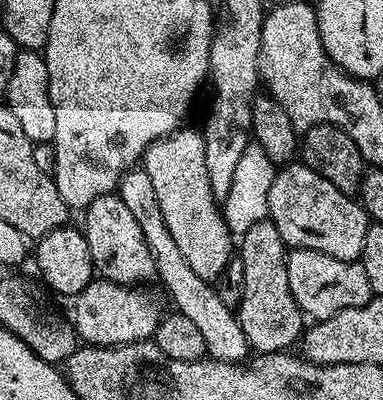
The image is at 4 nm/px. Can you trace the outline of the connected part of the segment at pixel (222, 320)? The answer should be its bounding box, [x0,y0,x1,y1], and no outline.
[115,170,251,364]

